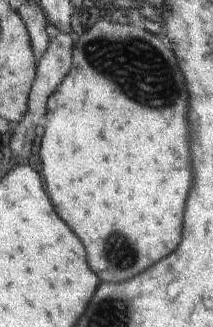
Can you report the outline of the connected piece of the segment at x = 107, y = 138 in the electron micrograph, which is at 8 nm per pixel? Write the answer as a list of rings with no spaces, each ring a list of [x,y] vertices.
[[[99,20],[86,31],[81,31],[76,37],[74,47],[73,65],[69,71],[69,79],[59,86],[59,89],[48,101],[47,121],[44,125],[44,136],[40,145],[40,159],[42,171],[45,174],[46,186],[49,187],[49,195],[53,203],[57,203],[57,213],[81,235],[81,241],[87,247],[89,265],[97,275],[101,275],[103,282],[127,281],[131,277],[137,277],[149,265],[159,261],[161,257],[169,255],[177,243],[181,233],[183,219],[183,207],[187,191],[191,187],[191,163],[189,163],[189,131],[187,131],[187,91],[185,81],[181,81],[181,71],[177,67],[177,61],[173,59],[173,51],[165,47],[155,34],[151,35],[143,27],[129,24],[112,23],[109,20]]]

